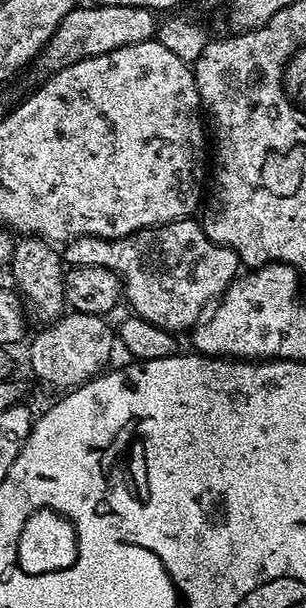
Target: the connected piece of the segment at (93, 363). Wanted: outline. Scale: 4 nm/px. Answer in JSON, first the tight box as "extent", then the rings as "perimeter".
{"extent":[30,311,116,389],"perimeter":[[[70,311],[54,323],[43,326],[30,343],[30,367],[42,383],[50,387],[73,389],[81,387],[95,375],[107,370],[106,362],[116,348],[116,337],[107,320],[100,315]]]}

